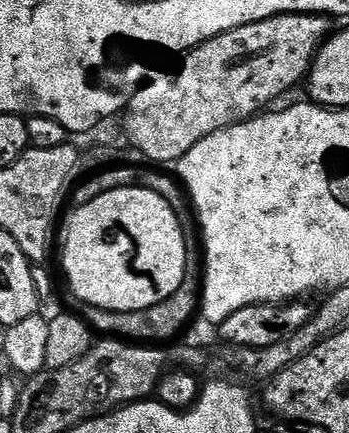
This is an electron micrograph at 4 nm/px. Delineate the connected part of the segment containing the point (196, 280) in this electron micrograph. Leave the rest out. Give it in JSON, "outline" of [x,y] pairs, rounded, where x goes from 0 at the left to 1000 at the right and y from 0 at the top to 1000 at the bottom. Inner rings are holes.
{"outline":[[[544,570],[542,598],[553,607],[533,619],[530,647],[513,661],[513,670],[501,670],[501,679],[490,679],[490,688],[479,688],[444,707],[421,707],[421,716],[395,721],[321,721],[304,711],[246,709],[238,721],[241,737],[255,741],[255,753],[269,769],[301,781],[332,781],[361,790],[473,790],[461,785],[501,783],[539,753],[542,737],[553,727],[562,732],[570,721],[582,681],[582,619],[564,603],[573,603],[579,591],[582,582],[573,570]]]}

